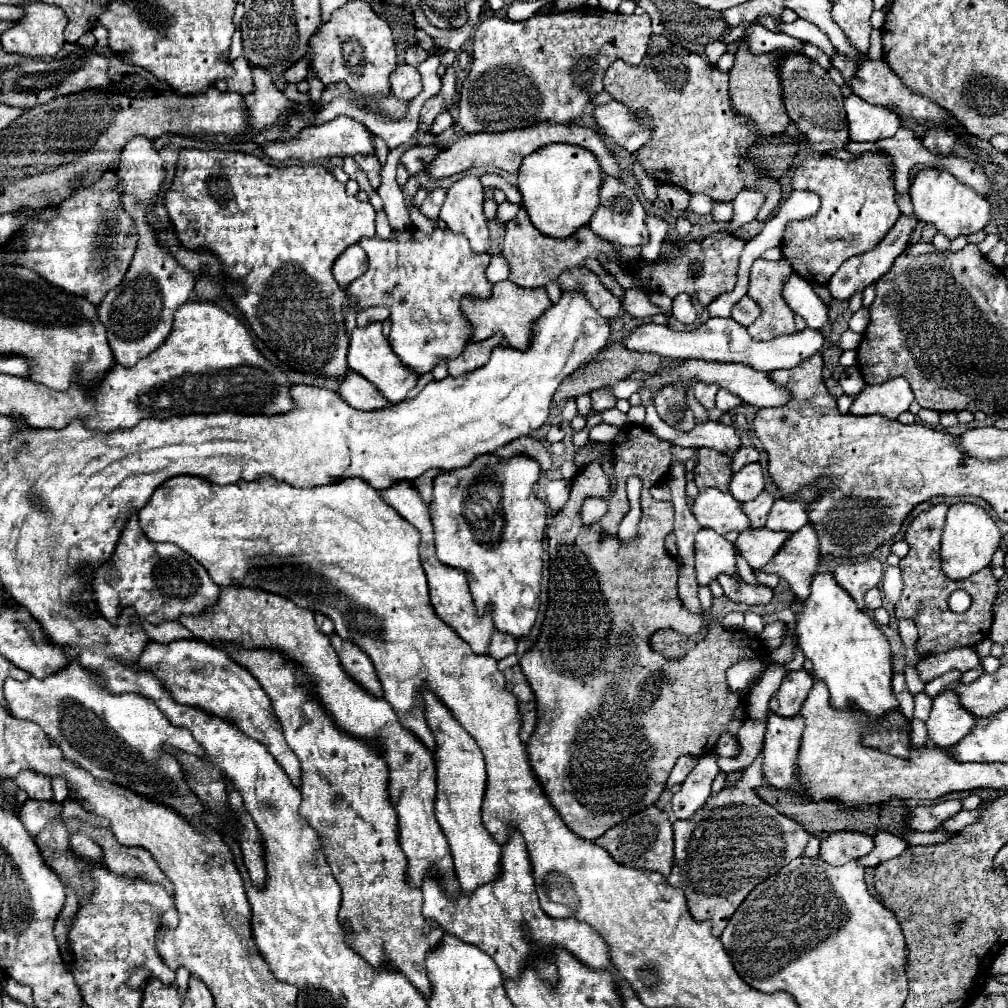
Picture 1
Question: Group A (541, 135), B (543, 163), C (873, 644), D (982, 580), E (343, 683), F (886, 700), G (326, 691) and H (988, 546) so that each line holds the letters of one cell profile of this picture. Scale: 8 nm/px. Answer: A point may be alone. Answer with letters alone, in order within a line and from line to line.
A
B
C F
D
E G
H

